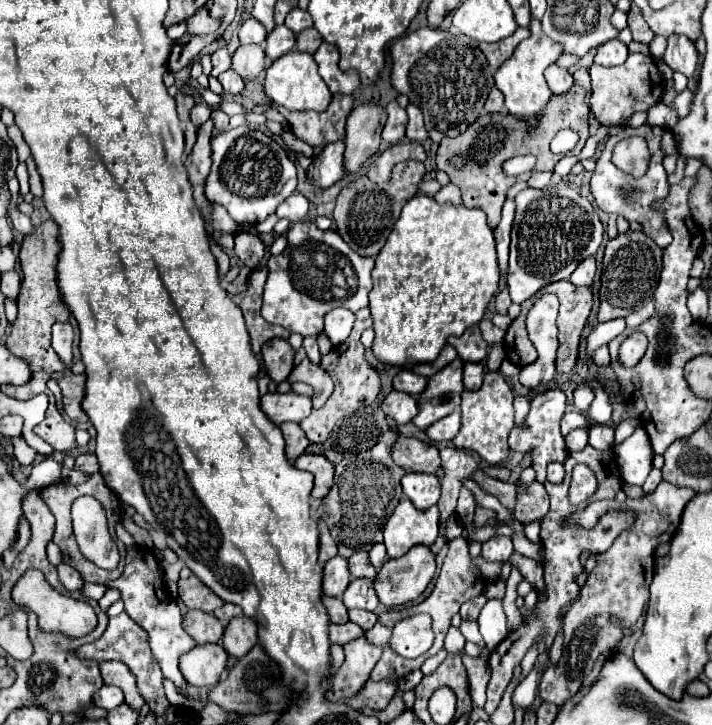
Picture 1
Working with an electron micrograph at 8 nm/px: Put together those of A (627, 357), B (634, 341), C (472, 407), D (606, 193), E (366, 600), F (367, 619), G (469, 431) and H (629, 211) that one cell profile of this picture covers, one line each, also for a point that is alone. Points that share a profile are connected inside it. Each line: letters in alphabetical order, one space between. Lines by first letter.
A B
C G
D H
E
F

